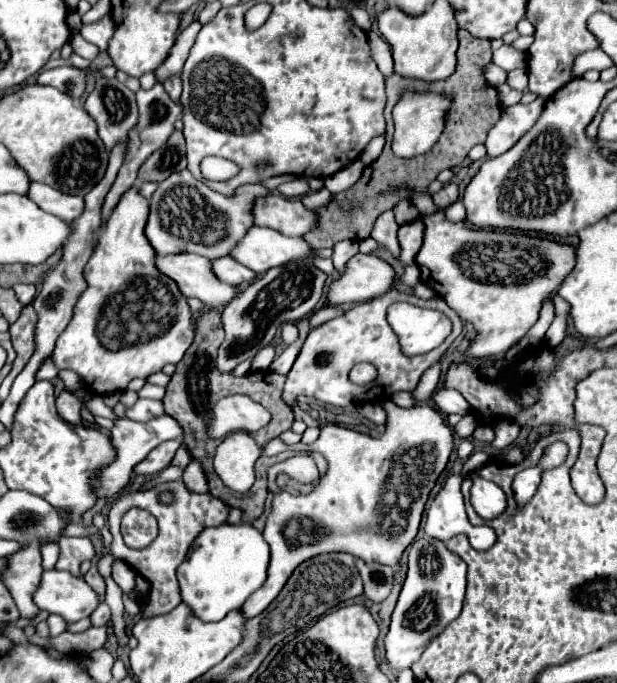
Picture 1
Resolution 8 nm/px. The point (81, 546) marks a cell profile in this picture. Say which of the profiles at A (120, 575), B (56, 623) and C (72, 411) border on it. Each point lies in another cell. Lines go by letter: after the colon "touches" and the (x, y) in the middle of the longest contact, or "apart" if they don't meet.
A: apart
B: apart
C: apart

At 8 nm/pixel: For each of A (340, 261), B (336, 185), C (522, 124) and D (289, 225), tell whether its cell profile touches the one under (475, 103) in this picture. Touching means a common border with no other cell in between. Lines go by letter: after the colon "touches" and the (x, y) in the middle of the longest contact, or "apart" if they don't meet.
A: touches (346, 239)
B: touches (353, 184)
C: touches (493, 124)
D: touches (316, 225)

